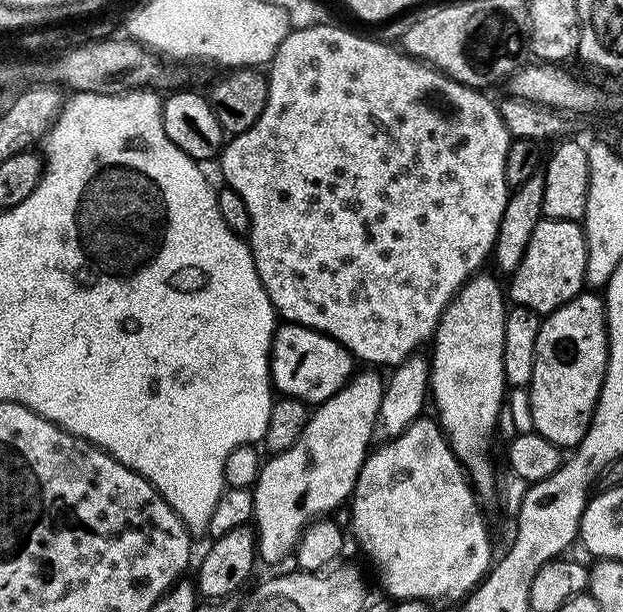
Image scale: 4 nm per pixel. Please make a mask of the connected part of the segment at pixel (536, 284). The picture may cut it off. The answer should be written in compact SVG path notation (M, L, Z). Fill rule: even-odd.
M547 217L536 223L536 231L532 231L532 239L528 239L528 251L524 251L520 267L516 267L516 271L509 278L509 300L514 305L528 307L539 315L556 311L583 292L587 263L585 228L577 221Z

